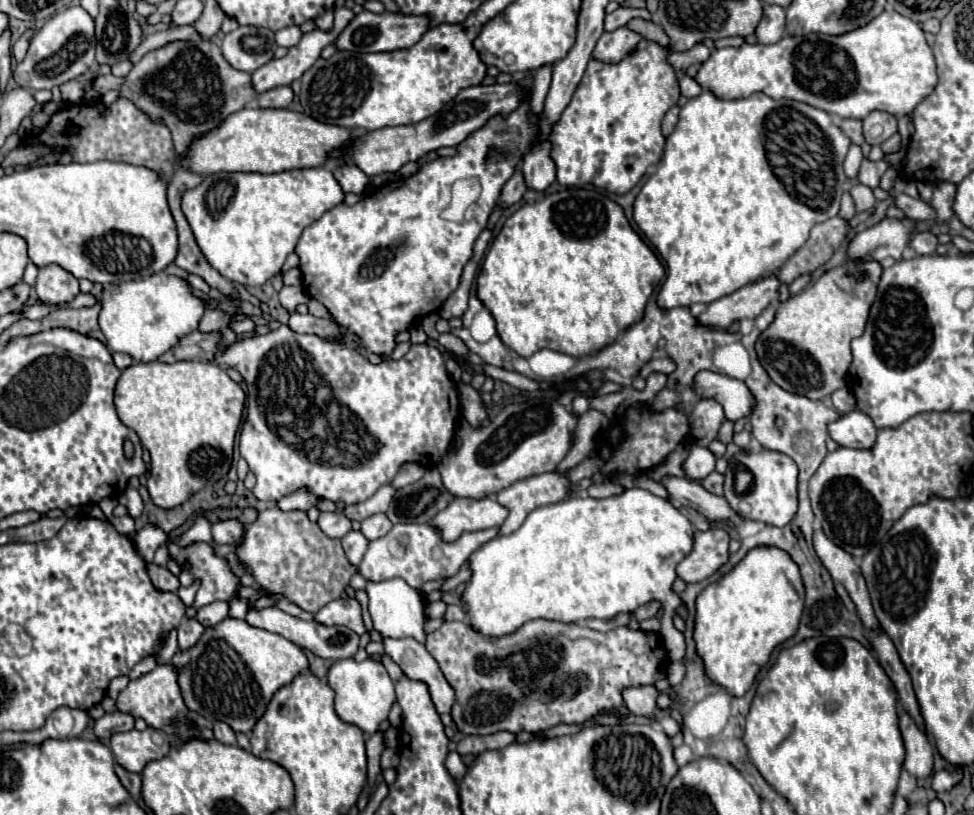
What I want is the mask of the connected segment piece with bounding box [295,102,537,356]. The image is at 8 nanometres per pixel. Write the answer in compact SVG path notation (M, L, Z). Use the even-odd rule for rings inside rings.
M523 102L509 118L493 118L485 128L473 132L457 146L459 154L455 158L437 158L421 166L417 174L397 180L397 190L393 190L393 182L389 182L355 206L339 204L325 212L317 222L303 230L295 248L295 254L299 256L299 270L305 280L303 288L307 294L321 302L339 326L359 336L367 352L389 356L397 346L397 334L409 330L415 320L441 310L443 302L459 286L463 268L473 258L473 244L487 226L503 184L513 176L515 166L533 146L535 132L537 126L529 124L529 102ZM463 178L479 180L479 200L467 210L465 224L445 222L439 218L439 210L449 204L451 184Z

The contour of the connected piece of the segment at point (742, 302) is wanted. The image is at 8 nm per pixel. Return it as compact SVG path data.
M775 276L763 278L755 284L743 286L741 290L723 296L707 306L705 312L701 312L697 318L701 322L709 322L709 326L725 326L729 328L737 320L753 320L765 306L777 300L777 290L779 290L779 280Z

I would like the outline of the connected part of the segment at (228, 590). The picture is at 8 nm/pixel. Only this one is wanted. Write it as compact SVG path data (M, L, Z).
M195 542L187 548L179 548L177 544L167 544L167 546L169 554L177 558L179 564L185 564L185 560L191 564L191 572L183 568L179 582L183 586L191 586L195 580L201 580L201 588L197 592L193 608L187 610L189 618L195 616L195 610L199 606L211 604L215 600L231 600L235 596L239 580L231 574L225 560L213 554L211 544Z

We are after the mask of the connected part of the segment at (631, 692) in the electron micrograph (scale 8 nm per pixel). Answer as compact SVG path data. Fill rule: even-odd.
M633 686L621 690L625 708L635 716L651 716L655 710L655 700L659 696L655 686Z

